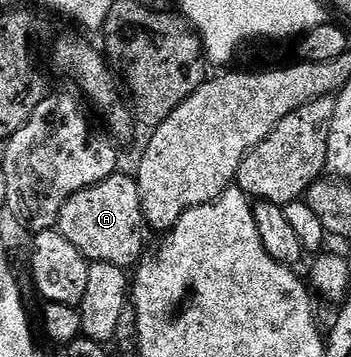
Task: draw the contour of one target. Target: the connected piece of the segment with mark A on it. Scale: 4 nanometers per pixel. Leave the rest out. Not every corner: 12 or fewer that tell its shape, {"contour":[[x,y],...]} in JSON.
{"contour":[[131,174],[74,193],[59,231],[89,261],[145,254],[144,203]]}

